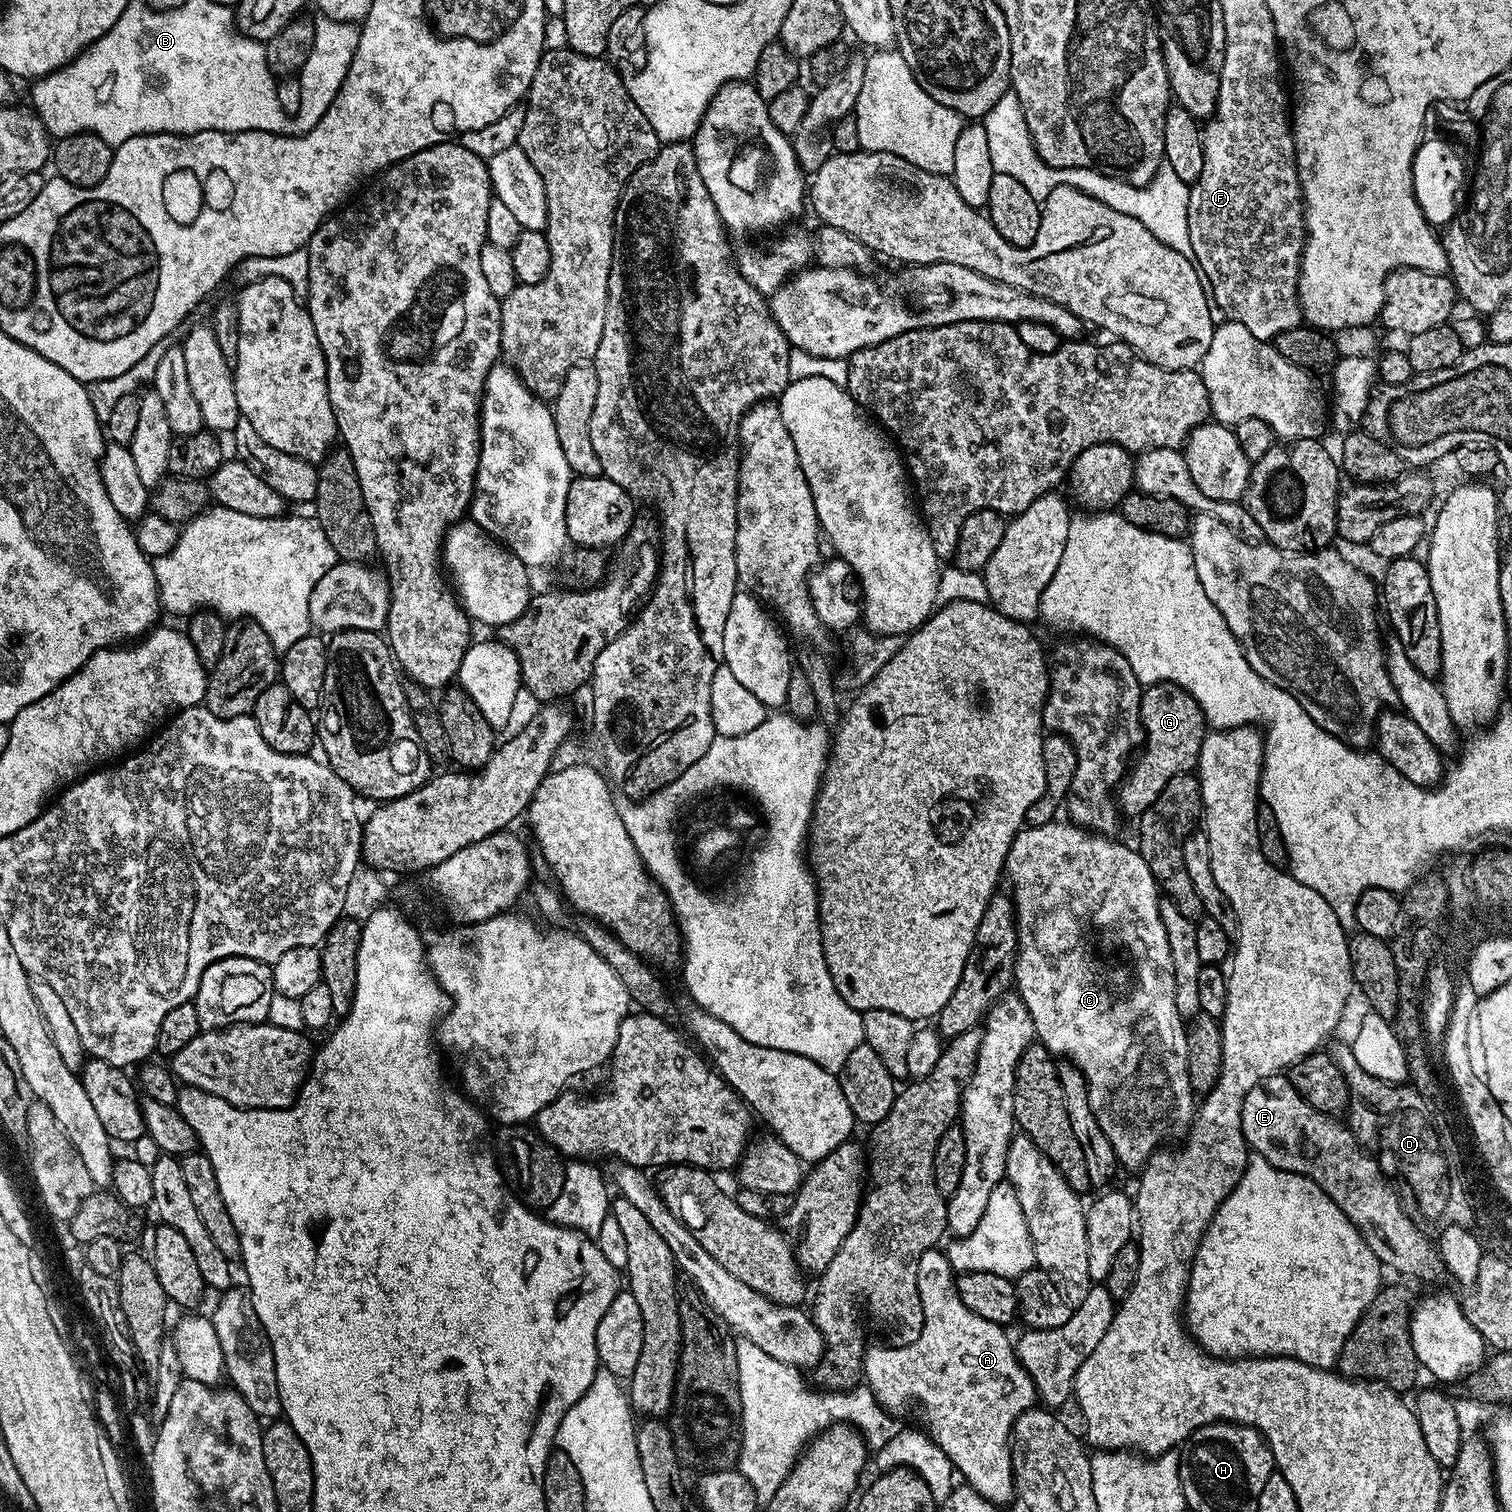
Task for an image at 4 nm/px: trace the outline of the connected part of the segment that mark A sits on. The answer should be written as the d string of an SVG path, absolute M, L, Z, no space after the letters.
M939 1247L928 1248L922 1254L922 1258L918 1261L918 1294L922 1298L922 1314L924 1315L924 1325L922 1326L922 1334L913 1344L900 1344L896 1348L872 1348L867 1349L864 1357L863 1379L866 1381L866 1386L873 1392L874 1398L888 1412L896 1414L900 1411L899 1408L907 1406L911 1400L917 1400L924 1407L924 1412L928 1415L928 1428L931 1439L936 1442L945 1454L952 1460L952 1466L955 1471L965 1476L967 1485L972 1488L980 1496L986 1498L992 1504L1003 1506L1012 1500L1015 1501L1015 1476L1012 1468L1012 1449L1011 1436L1013 1424L1026 1409L1033 1407L1038 1400L1036 1387L1033 1380L1028 1377L1028 1371L1020 1365L1020 1361L1016 1359L1016 1349L1014 1347L1013 1337L1008 1337L1003 1327L994 1322L990 1322L986 1318L978 1318L978 1314L974 1314L974 1310L970 1310L962 1302L962 1298L956 1293L956 1276L954 1269L948 1262L947 1255Z

